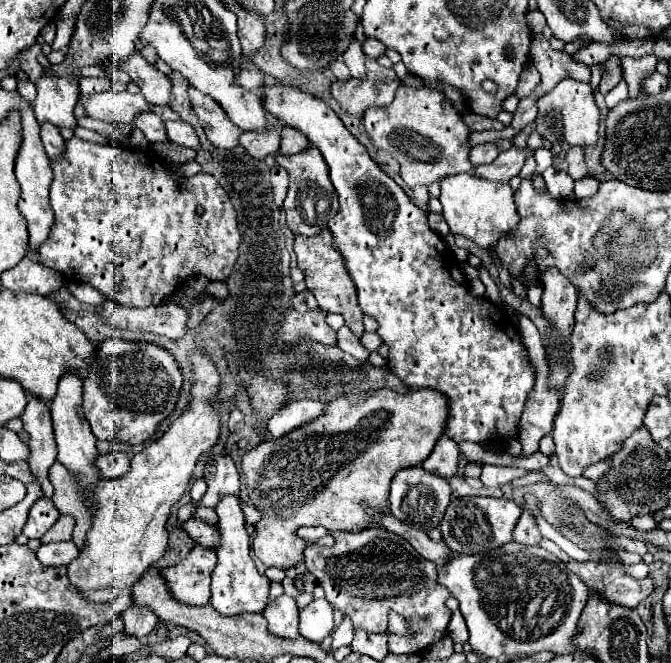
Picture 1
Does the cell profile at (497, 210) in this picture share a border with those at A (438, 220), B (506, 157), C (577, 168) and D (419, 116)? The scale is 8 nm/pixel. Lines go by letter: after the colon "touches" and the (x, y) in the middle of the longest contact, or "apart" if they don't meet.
A: touches (447, 222)
B: touches (488, 180)
C: apart
D: touches (456, 173)

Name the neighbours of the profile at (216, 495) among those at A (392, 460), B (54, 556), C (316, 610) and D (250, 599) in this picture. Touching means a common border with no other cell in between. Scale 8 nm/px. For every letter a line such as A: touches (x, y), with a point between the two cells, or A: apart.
A: touches (241, 478)
B: apart
C: apart
D: touches (224, 498)

